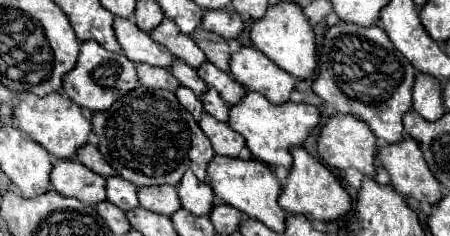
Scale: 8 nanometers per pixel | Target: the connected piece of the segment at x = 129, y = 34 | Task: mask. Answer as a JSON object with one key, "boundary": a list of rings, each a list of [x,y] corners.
{"boundary":[[[114,17],[114,33],[122,47],[122,53],[130,61],[166,69],[170,69],[170,65],[174,63],[174,55],[168,49],[164,49],[164,45],[152,41],[152,37],[142,29],[138,29],[138,25],[132,19]]]}

